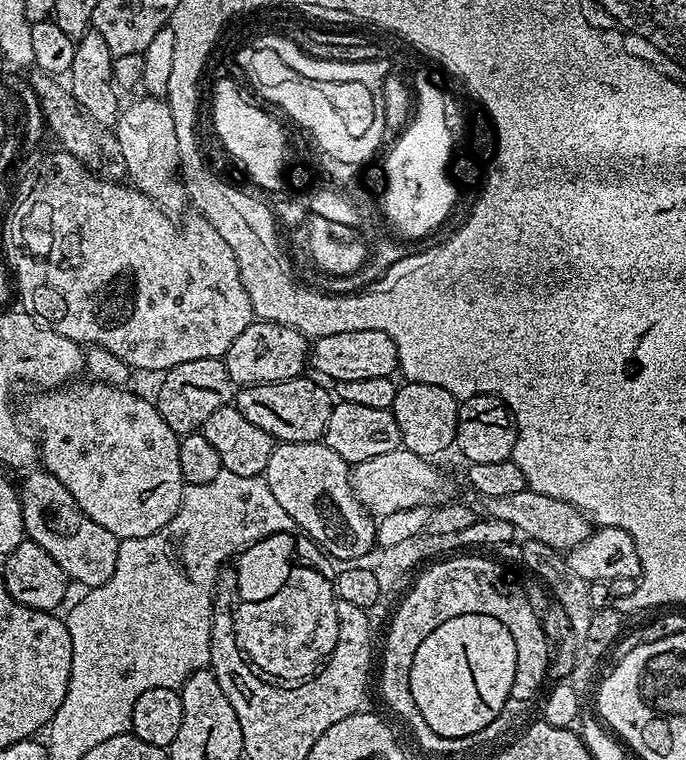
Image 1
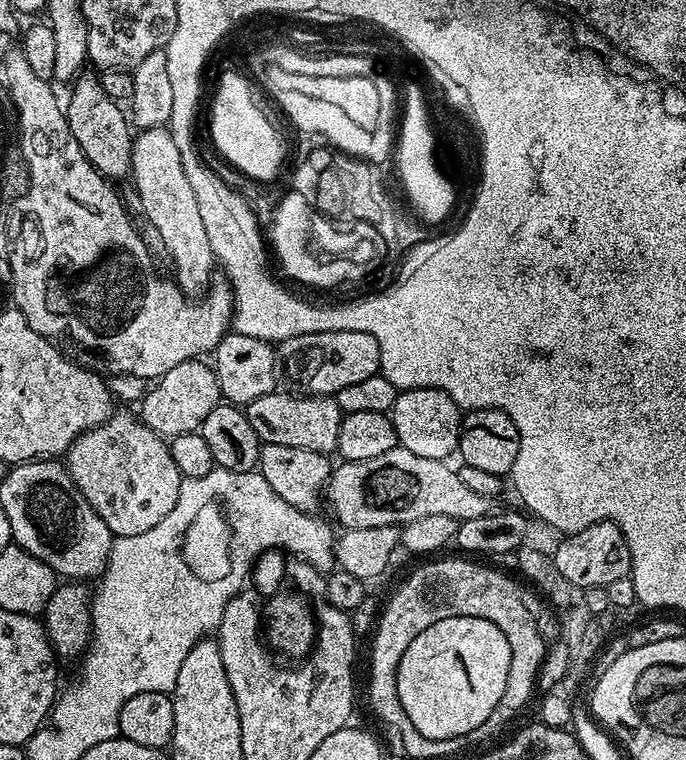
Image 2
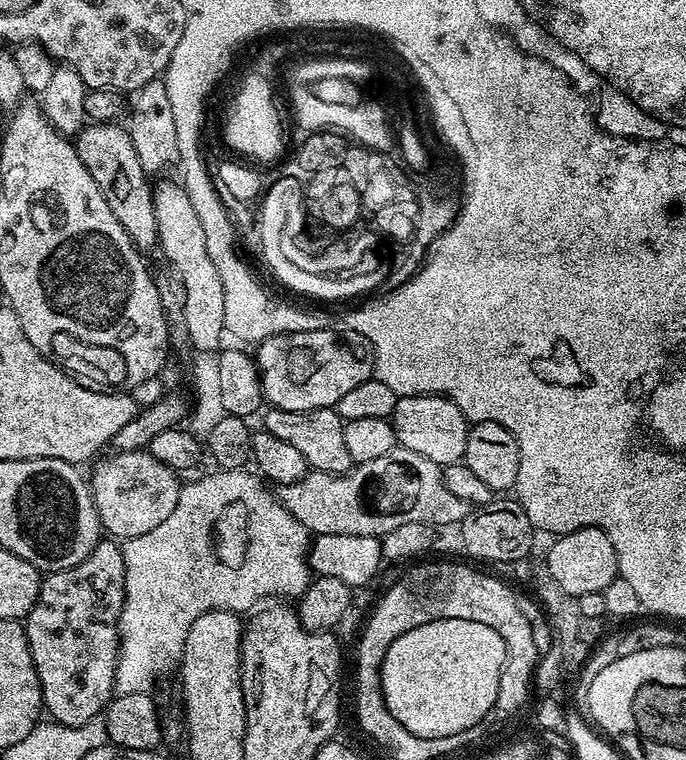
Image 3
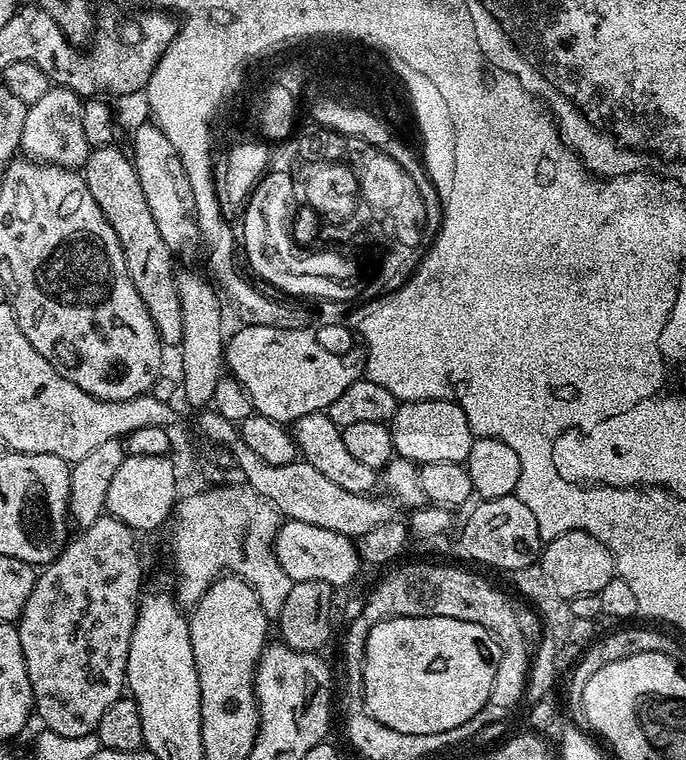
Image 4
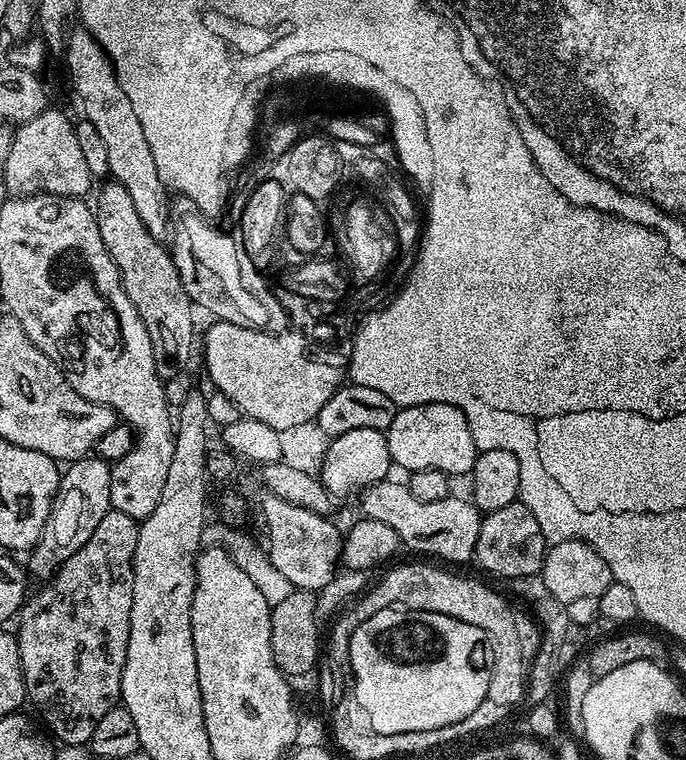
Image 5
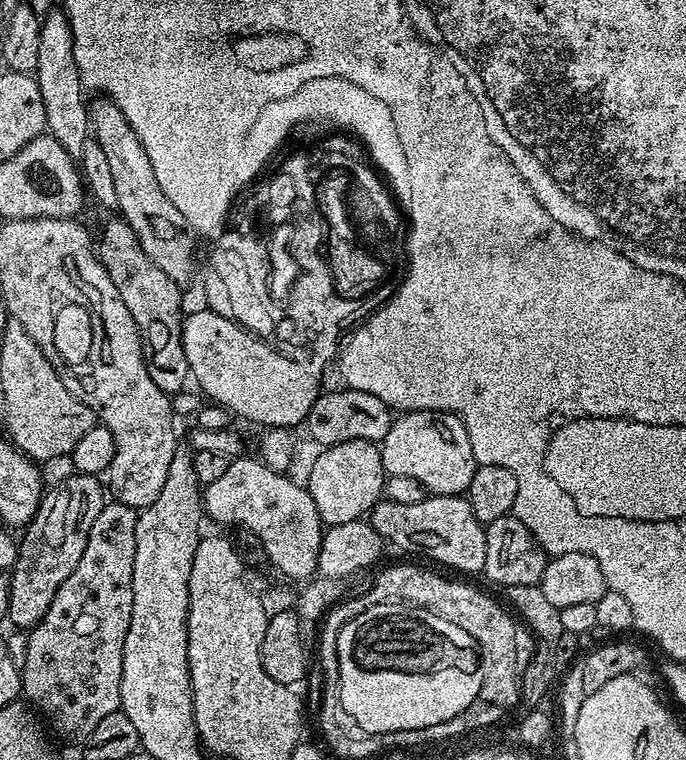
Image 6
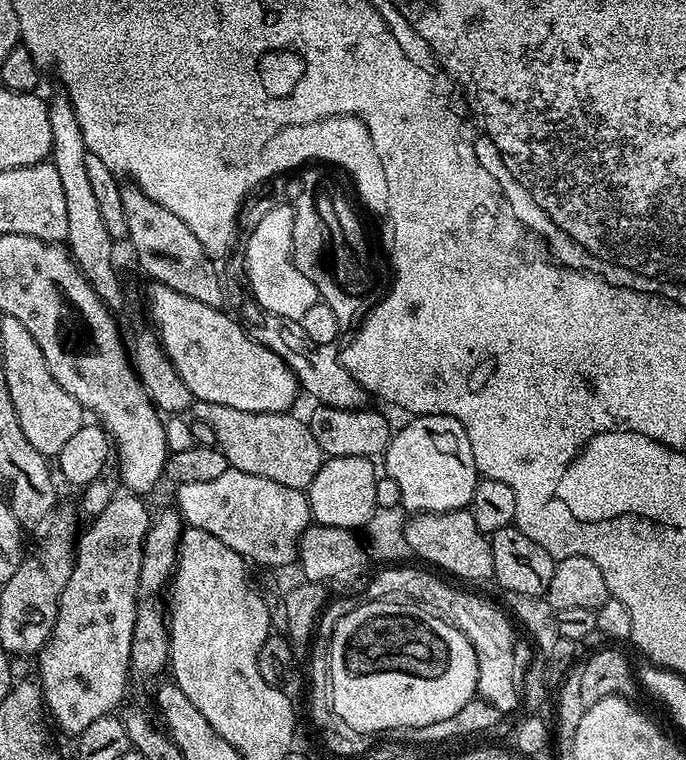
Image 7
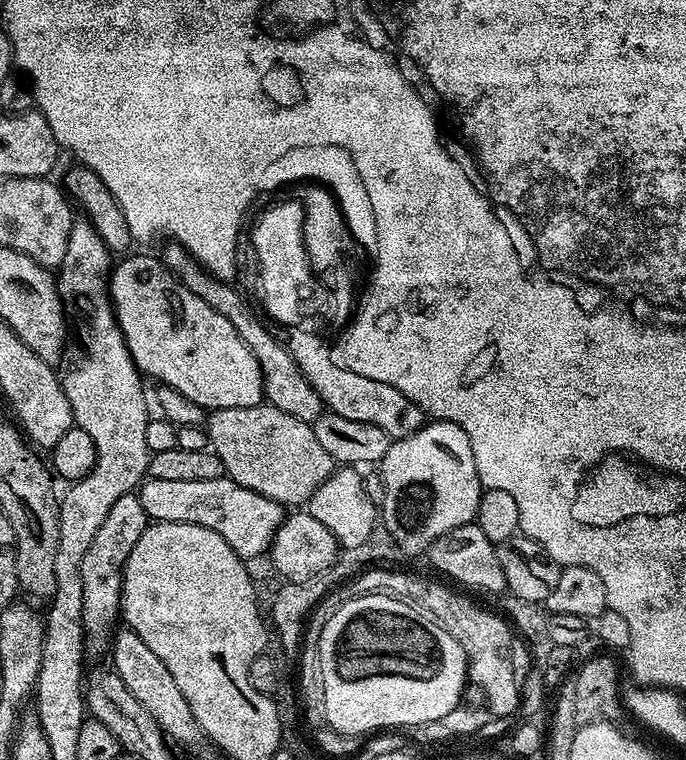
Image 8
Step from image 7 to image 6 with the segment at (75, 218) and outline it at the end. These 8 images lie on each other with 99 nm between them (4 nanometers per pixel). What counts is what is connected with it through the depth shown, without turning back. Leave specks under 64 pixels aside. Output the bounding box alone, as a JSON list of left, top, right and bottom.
[34,10,92,158]

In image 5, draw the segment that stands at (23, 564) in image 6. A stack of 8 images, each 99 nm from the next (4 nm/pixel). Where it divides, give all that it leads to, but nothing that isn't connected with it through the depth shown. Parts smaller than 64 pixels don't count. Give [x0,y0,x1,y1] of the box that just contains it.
[26,454,112,582]

